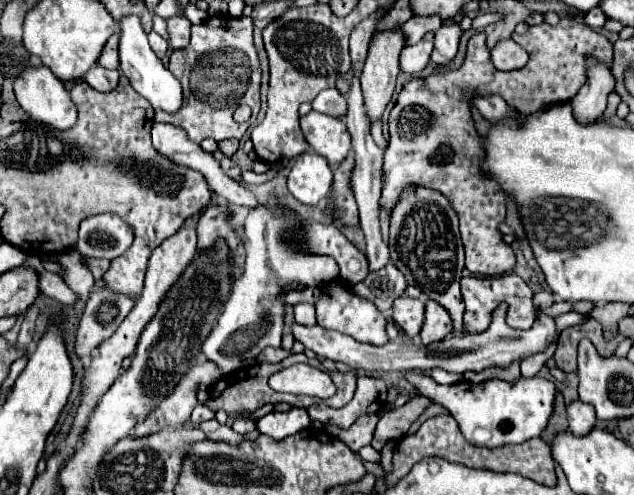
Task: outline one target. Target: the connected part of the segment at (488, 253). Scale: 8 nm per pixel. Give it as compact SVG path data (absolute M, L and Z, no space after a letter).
M561 18L557 26L547 22L529 26L525 35L514 32L512 39L529 54L529 62L523 68L511 72L495 70L489 60L485 36L475 34L469 40L467 56L459 70L431 74L427 80L413 78L403 86L397 104L389 114L391 138L385 150L381 208L391 214L407 186L423 186L445 194L459 218L467 256L465 266L469 272L481 276L509 272L515 266L515 254L511 246L501 240L501 232L497 230L499 222L505 220L505 194L497 192L493 180L479 168L479 156L485 152L471 120L469 102L473 94L499 94L517 110L535 112L555 102L569 102L579 92L587 80L585 58L589 54L609 66L613 56L613 46L603 34L571 18Z

